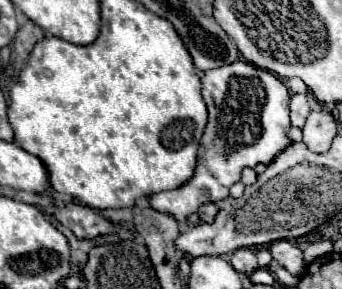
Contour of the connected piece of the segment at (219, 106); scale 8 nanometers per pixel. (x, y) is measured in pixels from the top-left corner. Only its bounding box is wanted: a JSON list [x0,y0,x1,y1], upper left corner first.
[151,61,291,223]

